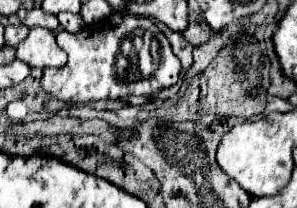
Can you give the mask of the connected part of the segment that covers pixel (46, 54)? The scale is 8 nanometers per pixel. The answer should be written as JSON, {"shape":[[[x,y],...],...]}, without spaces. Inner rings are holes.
{"shape":[[[33,27],[27,39],[17,47],[17,57],[29,67],[61,67],[67,63],[67,53],[57,45],[55,33],[45,27]]]}

